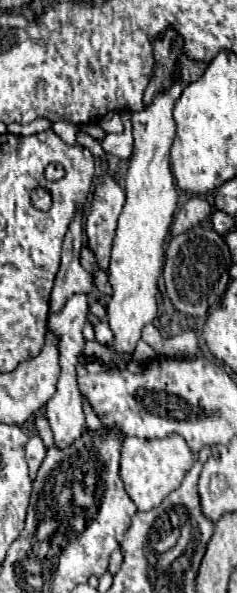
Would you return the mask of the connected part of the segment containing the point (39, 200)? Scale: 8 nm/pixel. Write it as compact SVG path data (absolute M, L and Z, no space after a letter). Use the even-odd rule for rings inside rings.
M37 190L37 192L31 196L31 200L33 200L33 206L35 206L35 208L41 208L41 210L49 210L52 205L52 197L47 190Z

